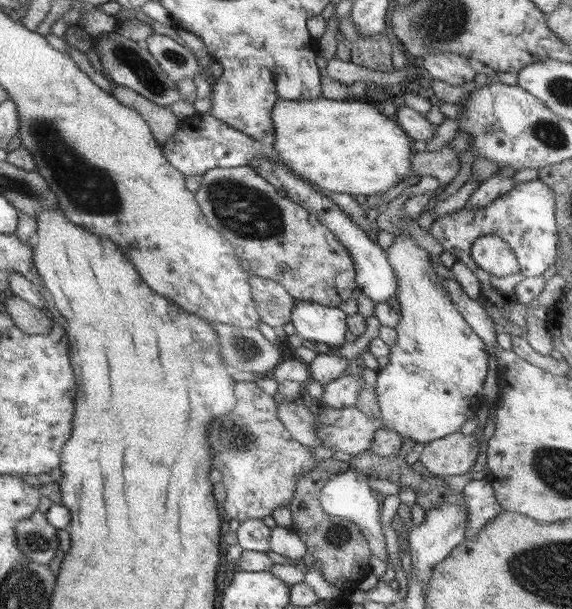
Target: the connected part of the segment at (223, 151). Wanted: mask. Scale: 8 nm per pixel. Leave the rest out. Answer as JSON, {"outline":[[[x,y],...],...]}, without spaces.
{"outline":[[[196,113],[192,117],[180,121],[178,129],[163,144],[160,144],[164,157],[184,176],[205,174],[213,168],[235,168],[245,166],[255,157],[267,157],[283,163],[274,149],[274,145],[265,146],[261,141],[235,130],[225,121],[215,118],[209,113]]]}

